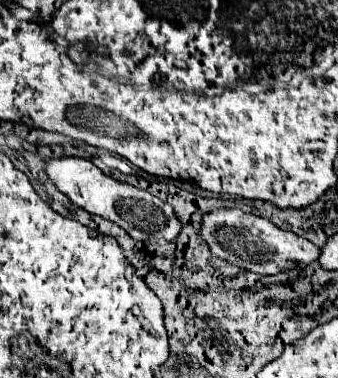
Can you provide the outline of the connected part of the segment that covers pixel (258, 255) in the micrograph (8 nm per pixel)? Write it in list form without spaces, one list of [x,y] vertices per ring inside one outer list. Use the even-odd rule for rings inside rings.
[[[213,209],[203,213],[199,237],[215,257],[259,275],[277,275],[281,271],[305,267],[319,257],[319,247],[315,247],[307,239],[291,231],[281,231],[271,221],[243,213],[241,209]]]

